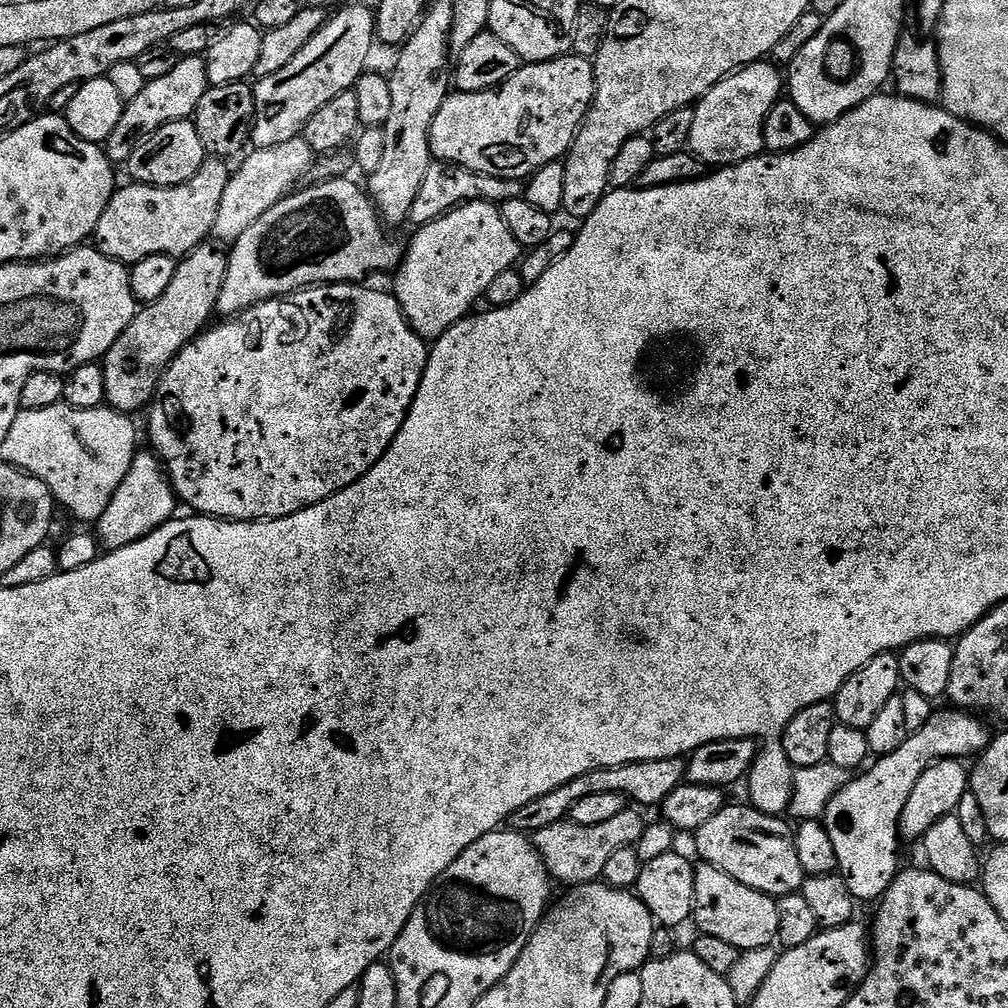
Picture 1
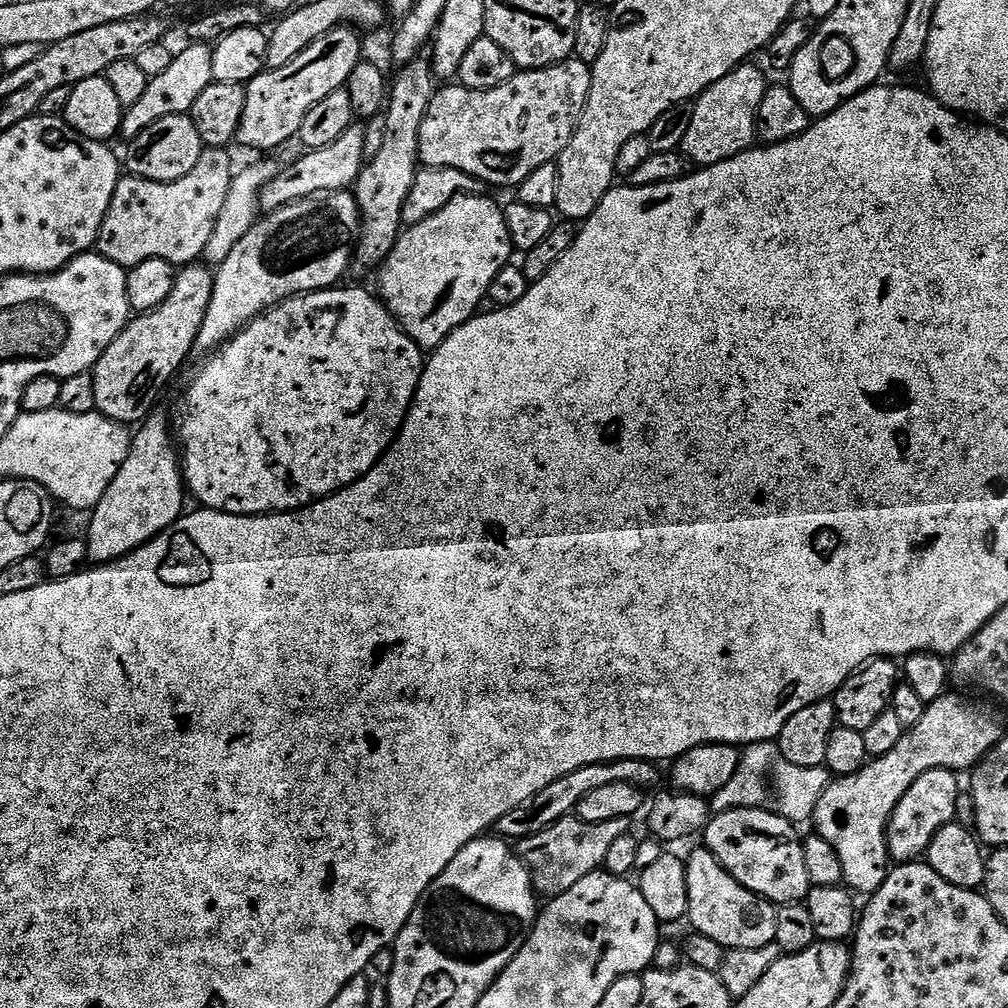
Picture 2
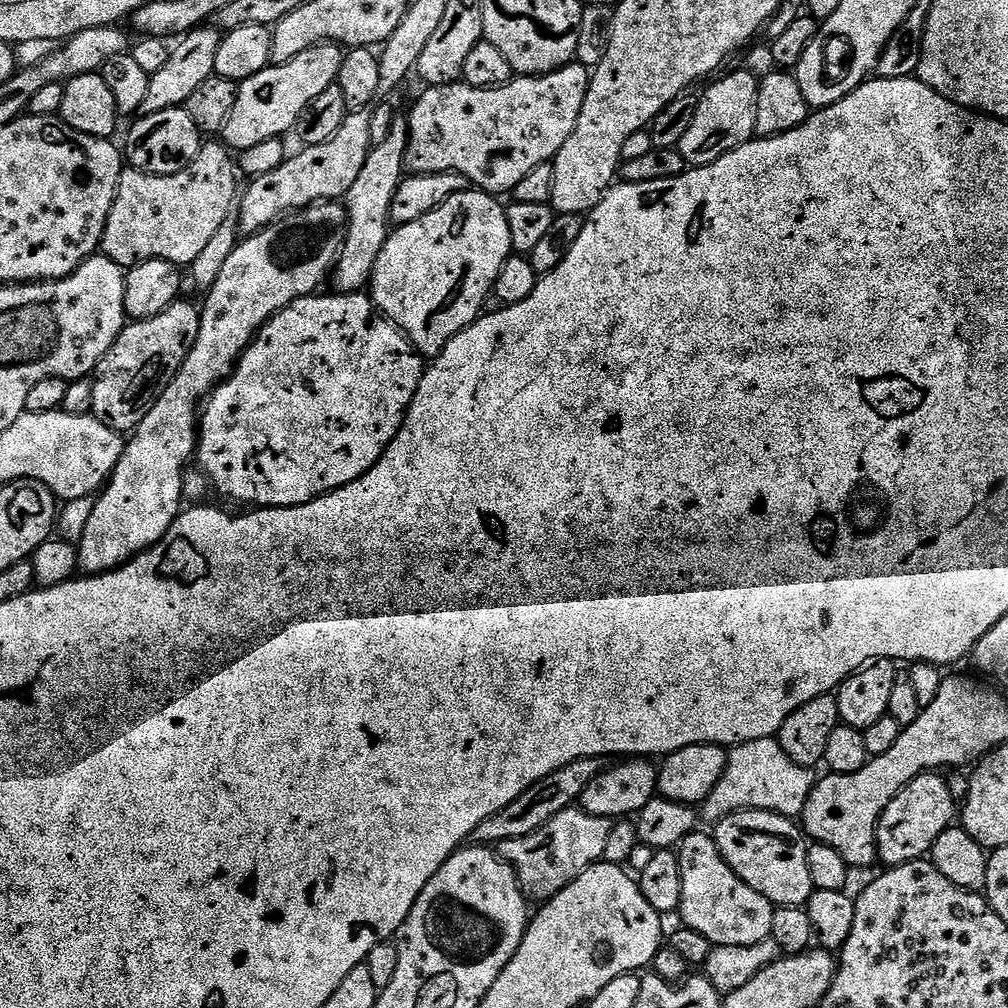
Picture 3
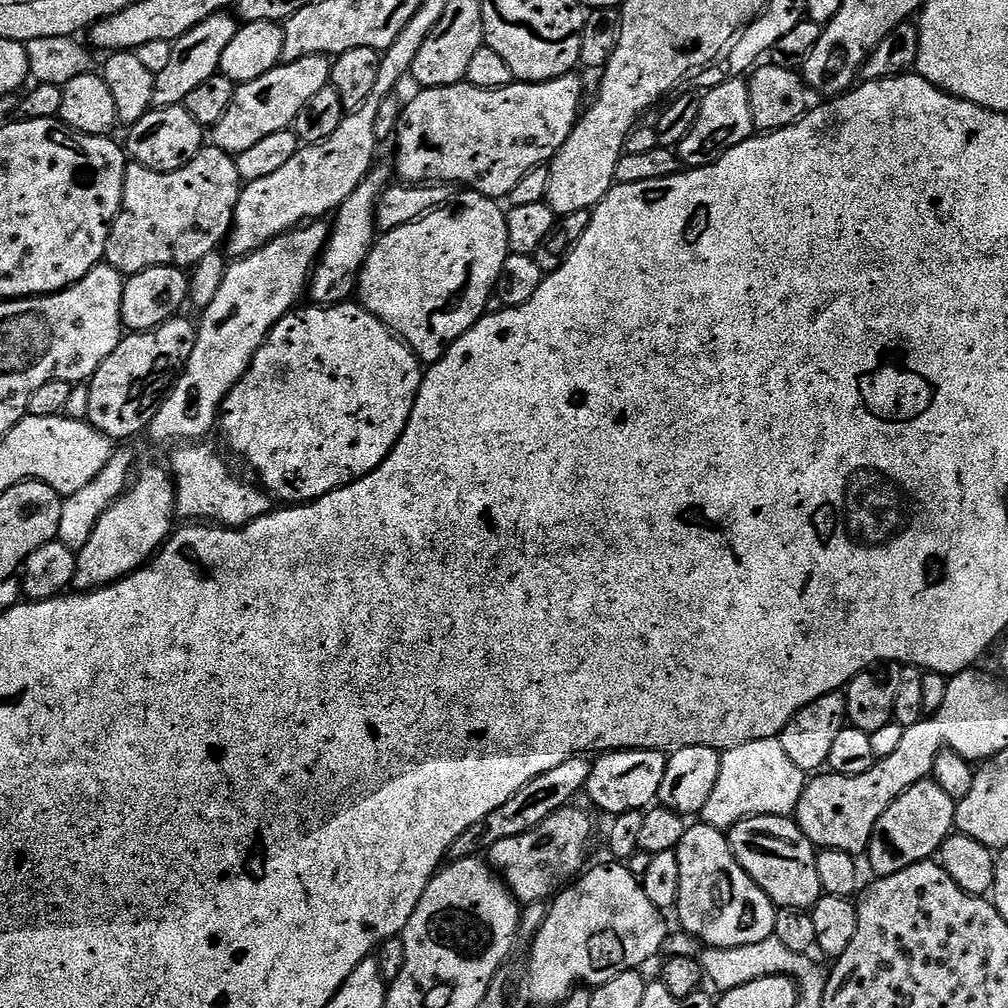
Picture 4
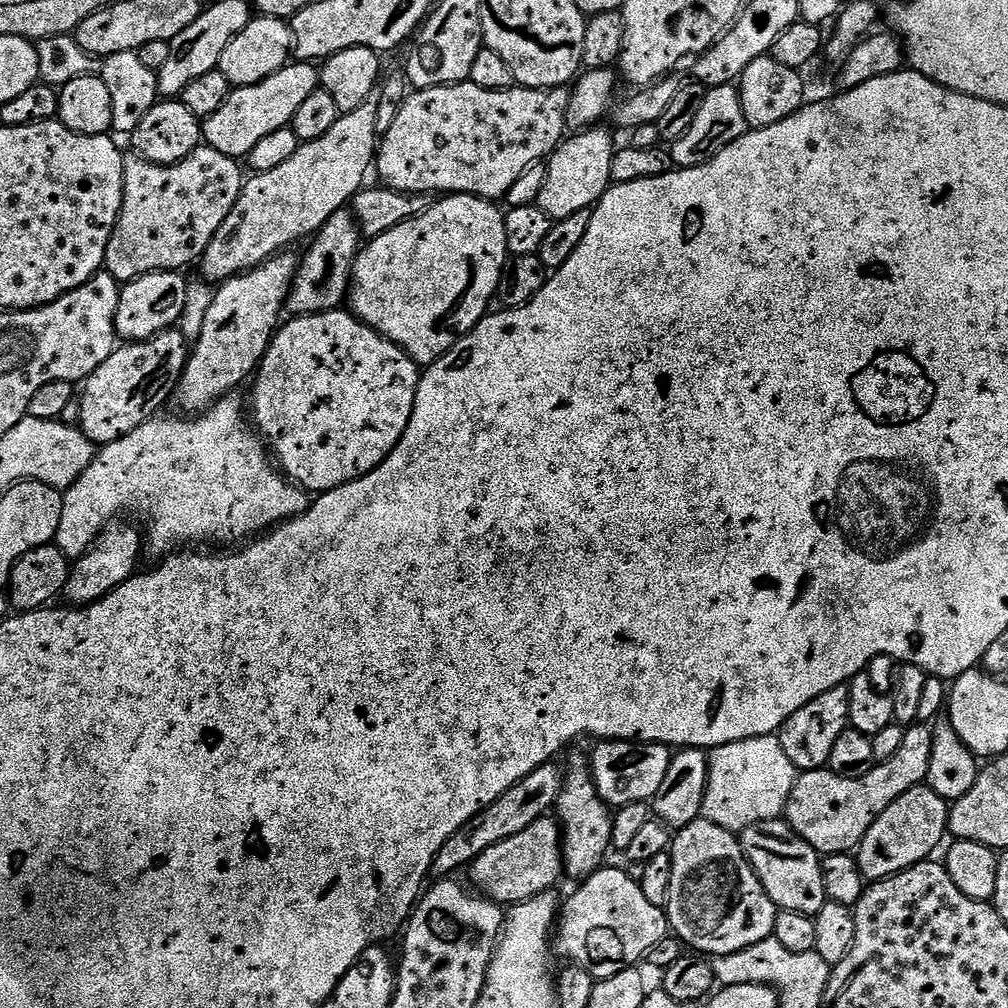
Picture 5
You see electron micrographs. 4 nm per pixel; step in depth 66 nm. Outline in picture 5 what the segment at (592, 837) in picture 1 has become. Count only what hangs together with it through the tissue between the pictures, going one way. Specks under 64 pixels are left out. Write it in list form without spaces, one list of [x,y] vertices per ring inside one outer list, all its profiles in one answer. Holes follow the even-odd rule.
[[[551,815],[538,818],[538,822],[526,826],[522,834],[514,834],[514,838],[498,842],[498,846],[490,846],[490,850],[482,850],[480,857],[471,864],[471,872],[471,887],[501,906],[520,904],[543,892],[553,891],[560,876],[565,875],[561,825]]]

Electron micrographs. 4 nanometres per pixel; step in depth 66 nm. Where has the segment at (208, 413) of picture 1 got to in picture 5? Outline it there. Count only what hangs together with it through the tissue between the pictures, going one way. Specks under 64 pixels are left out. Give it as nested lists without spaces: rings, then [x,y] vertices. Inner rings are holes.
[[[351,311],[319,312],[313,316],[298,316],[289,321],[289,324],[284,322],[277,327],[276,335],[272,337],[272,345],[266,350],[259,368],[254,373],[256,393],[252,396],[252,412],[256,415],[255,427],[259,435],[270,445],[280,471],[288,477],[291,483],[299,484],[309,494],[329,492],[373,472],[391,454],[394,446],[398,446],[402,434],[406,434],[406,426],[412,417],[414,398],[420,385],[422,372],[398,345],[378,335],[374,329],[362,323],[357,316],[353,316]]]

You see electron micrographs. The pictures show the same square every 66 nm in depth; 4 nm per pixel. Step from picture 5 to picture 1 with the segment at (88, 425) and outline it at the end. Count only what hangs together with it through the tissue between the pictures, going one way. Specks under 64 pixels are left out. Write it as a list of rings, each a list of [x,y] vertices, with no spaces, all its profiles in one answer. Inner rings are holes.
[[[216,242],[199,244],[193,252],[189,252],[177,263],[174,279],[170,282],[166,294],[162,294],[162,298],[158,298],[152,304],[143,305],[130,322],[130,326],[126,326],[118,342],[114,342],[114,346],[110,346],[110,350],[102,357],[102,367],[106,374],[107,407],[115,412],[137,414],[136,412],[140,411],[143,413],[151,405],[156,398],[156,388],[160,385],[160,379],[172,359],[209,327],[208,319],[216,312],[216,303],[222,294],[222,282],[226,282],[227,269],[228,252]]]

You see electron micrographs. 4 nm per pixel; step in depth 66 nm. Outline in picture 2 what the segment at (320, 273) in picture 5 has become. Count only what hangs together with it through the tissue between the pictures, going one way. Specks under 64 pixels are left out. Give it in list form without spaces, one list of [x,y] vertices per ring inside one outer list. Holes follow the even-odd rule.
[[[419,58],[403,65],[390,84],[390,95],[383,113],[386,118],[386,138],[378,154],[372,156],[360,170],[360,176],[354,185],[354,195],[360,206],[360,238],[356,243],[354,257],[355,271],[368,272],[379,269],[387,260],[398,242],[405,227],[402,208],[406,206],[406,196],[416,181],[416,174],[421,167],[420,131],[422,118],[432,97],[438,91],[438,81],[431,63]]]

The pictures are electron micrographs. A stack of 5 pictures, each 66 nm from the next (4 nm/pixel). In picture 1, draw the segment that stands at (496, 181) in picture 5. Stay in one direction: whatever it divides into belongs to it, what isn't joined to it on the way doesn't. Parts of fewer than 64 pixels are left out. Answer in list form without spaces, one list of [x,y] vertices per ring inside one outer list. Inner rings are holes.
[[[575,54],[541,64],[524,64],[506,83],[491,92],[453,91],[442,102],[438,114],[434,114],[434,126],[430,126],[433,157],[446,164],[461,164],[480,176],[527,181],[542,166],[567,156],[577,130],[592,107],[595,93],[593,61]]]

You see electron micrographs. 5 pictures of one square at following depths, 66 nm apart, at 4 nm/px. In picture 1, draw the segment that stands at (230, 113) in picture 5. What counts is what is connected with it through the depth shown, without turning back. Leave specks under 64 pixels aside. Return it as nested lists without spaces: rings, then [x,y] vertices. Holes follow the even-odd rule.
[[[360,4],[342,8],[325,19],[318,34],[298,50],[294,62],[282,66],[282,70],[270,74],[270,78],[255,81],[256,121],[252,127],[251,143],[256,148],[282,146],[282,142],[290,142],[301,135],[306,122],[310,122],[310,118],[314,118],[330,98],[338,98],[338,94],[355,89],[357,80],[364,75],[366,54],[371,44],[378,40],[376,13],[371,7],[363,8]]]

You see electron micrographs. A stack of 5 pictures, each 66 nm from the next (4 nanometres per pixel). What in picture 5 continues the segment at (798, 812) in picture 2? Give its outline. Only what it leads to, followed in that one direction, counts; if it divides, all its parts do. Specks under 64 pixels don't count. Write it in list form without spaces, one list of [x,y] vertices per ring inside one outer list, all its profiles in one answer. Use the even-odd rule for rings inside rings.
[[[776,734],[730,742],[711,749],[703,819],[737,834],[758,822],[781,819],[788,807],[797,775],[798,770],[790,758],[786,758],[786,750],[782,750],[779,735]]]

